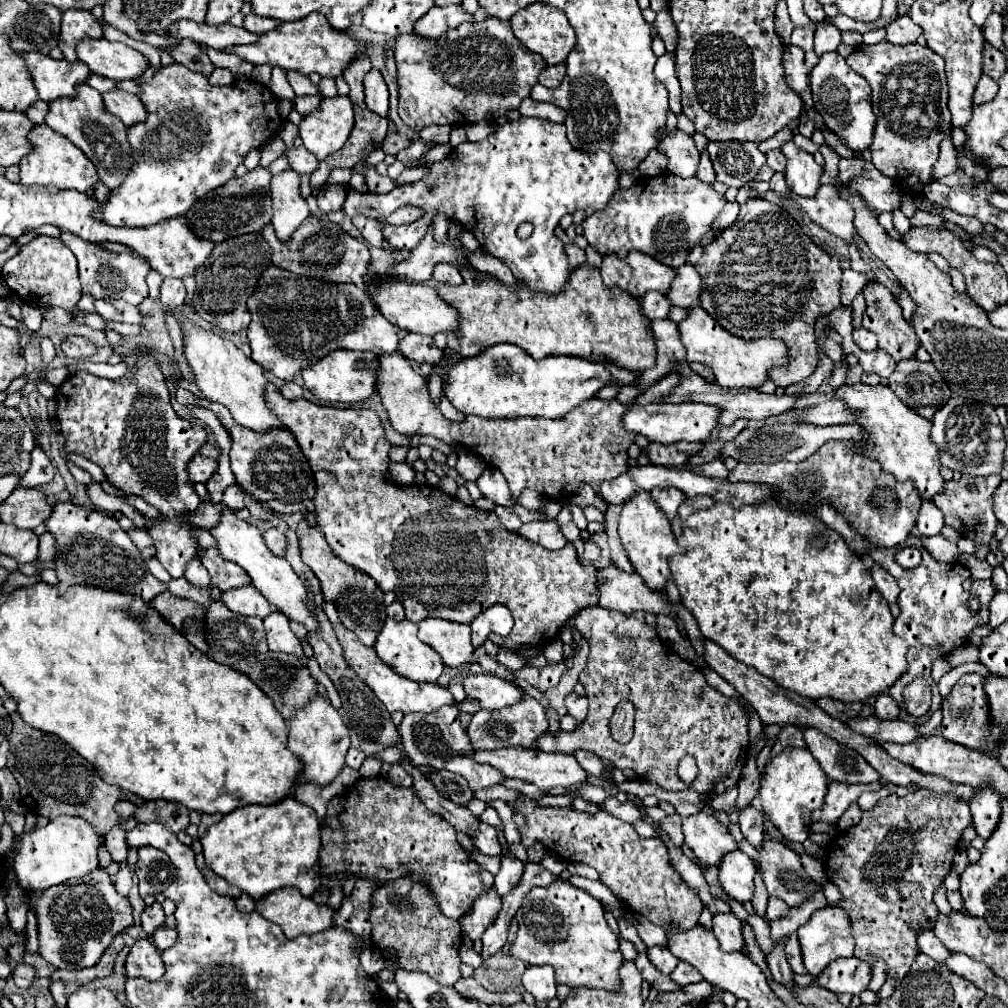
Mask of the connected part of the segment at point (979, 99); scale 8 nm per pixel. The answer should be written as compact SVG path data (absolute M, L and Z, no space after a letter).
M980 77L978 81L978 87L976 87L976 97L974 97L974 103L976 105L982 105L982 103L988 103L996 97L998 93L998 83L992 81L990 77Z

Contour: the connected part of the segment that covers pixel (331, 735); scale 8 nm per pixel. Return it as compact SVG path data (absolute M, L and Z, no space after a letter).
M320 695L312 699L302 711L298 711L290 721L290 739L288 749L296 753L302 763L302 777L316 785L330 785L344 767L344 757L350 747L350 733L344 725L338 711L330 705L328 699Z

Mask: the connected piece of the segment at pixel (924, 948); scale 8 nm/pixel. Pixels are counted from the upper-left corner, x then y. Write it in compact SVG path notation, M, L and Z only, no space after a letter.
M922 931L918 935L918 945L920 945L920 951L926 953L928 957L932 957L938 965L946 965L946 961L950 959L952 951L946 949L942 945L942 941L932 933L932 931Z

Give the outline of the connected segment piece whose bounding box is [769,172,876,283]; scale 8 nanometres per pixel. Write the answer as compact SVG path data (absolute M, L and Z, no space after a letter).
M776 172L771 178L769 185L770 189L775 192L781 192L780 195L783 197L789 196L793 200L797 202L802 209L804 209L804 213L808 213L808 217L816 223L816 225L820 225L822 229L826 229L826 231L830 231L830 233L834 233L834 235L840 235L846 243L848 243L848 250L851 258L851 268L855 271L866 273L866 277L868 277L868 283L872 283L872 281L876 280L876 276L872 269L866 264L860 256L860 249L858 245L856 245L856 241L854 241L854 225L852 225L852 207L844 201L844 199L840 199L838 197L838 193L836 193L836 189L832 187L832 185L822 185L820 189L818 189L818 193L816 193L816 197L805 198L800 197L792 193L792 191L787 190L787 185L785 180L784 173Z

